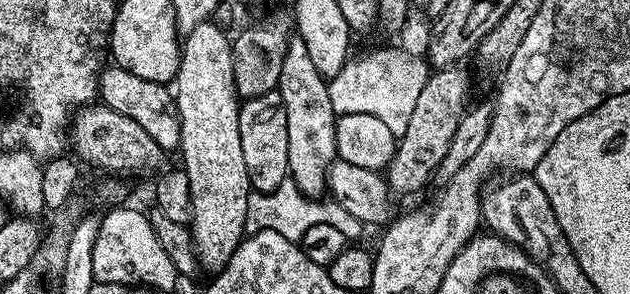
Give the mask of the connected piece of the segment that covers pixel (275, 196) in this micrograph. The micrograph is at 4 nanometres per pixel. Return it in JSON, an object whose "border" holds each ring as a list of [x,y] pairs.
{"border":[[[288,177],[281,181],[281,185],[275,191],[261,192],[254,190],[247,196],[245,233],[261,232],[272,229],[273,232],[281,234],[286,240],[300,242],[306,230],[313,225],[327,224],[341,231],[349,243],[358,242],[365,225],[353,213],[346,212],[341,205],[332,199],[309,198],[296,185],[294,179]]]}

